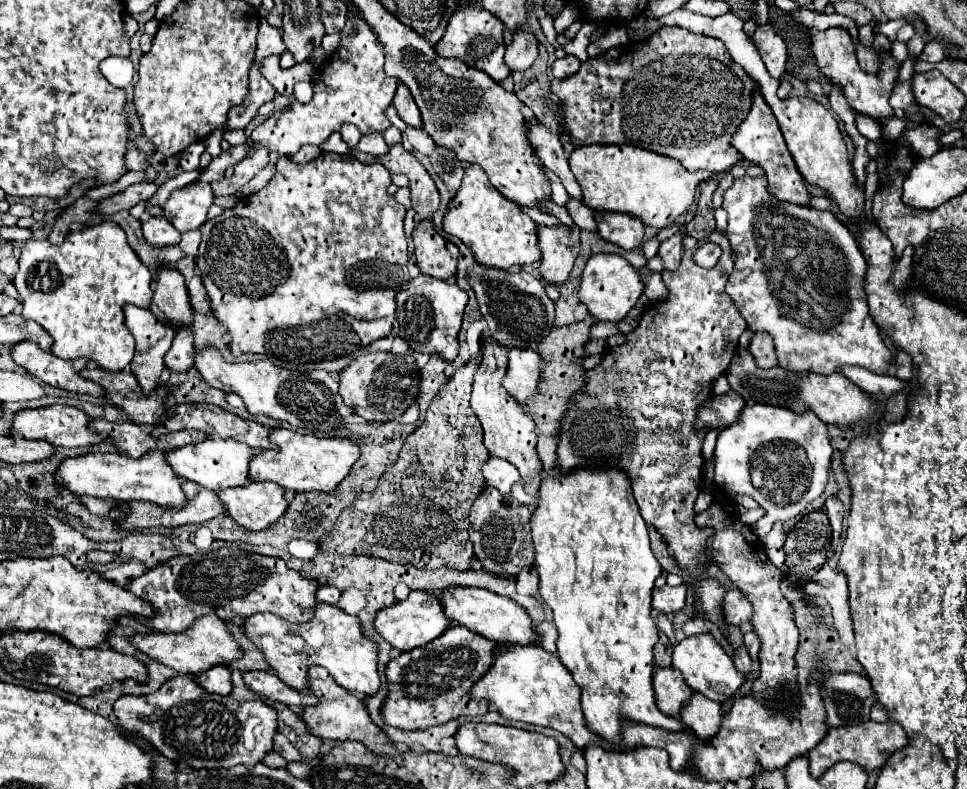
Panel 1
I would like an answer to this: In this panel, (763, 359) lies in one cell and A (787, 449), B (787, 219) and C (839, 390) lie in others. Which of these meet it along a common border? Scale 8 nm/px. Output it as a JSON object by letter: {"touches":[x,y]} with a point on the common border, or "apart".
{"A":"apart","B":{"touches":[773,343]},"C":{"touches":[756,361]}}

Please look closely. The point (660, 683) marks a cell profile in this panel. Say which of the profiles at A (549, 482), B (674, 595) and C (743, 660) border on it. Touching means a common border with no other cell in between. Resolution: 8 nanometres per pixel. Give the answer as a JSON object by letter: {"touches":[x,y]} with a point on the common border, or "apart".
{"A":{"touches":[654,698]},"B":"apart","C":"apart"}

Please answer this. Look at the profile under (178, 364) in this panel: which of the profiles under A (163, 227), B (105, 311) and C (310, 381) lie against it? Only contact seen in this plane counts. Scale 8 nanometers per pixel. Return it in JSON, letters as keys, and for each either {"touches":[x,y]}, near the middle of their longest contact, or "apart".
{"A":"apart","B":"apart","C":{"touches":[193,356]}}

